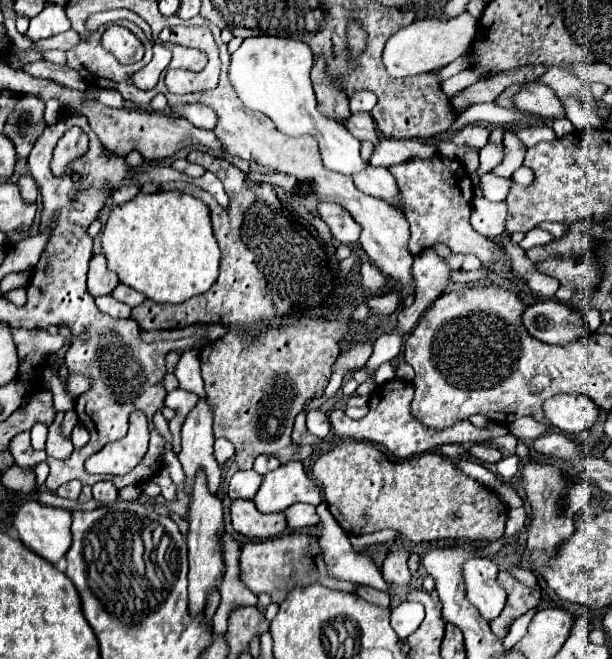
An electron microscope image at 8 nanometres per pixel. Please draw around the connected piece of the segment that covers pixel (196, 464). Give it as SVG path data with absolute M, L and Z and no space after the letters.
M200 397L196 407L186 415L182 425L182 451L180 463L186 471L186 491L192 491L192 481L196 471L202 467L208 475L208 485L216 493L220 485L220 467L212 453L212 407L206 397Z

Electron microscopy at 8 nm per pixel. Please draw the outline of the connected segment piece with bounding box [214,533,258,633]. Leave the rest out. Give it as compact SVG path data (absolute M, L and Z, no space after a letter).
M226 533L224 535L224 555L226 555L226 575L222 577L220 585L220 607L214 615L214 633L224 631L224 623L228 621L232 607L246 607L256 605L258 597L238 579L238 549L240 545Z

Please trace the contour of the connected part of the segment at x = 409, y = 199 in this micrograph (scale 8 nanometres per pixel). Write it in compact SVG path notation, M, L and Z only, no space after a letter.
M434 155L432 159L412 159L410 163L390 167L390 173L396 177L402 203L406 205L406 219L412 233L408 249L412 255L422 253L426 247L432 247L436 243L444 243L454 253L476 255L488 269L510 269L508 253L498 243L478 235L470 227L470 199L474 191L472 181L466 175L466 169L460 167L458 159L448 159L444 155Z

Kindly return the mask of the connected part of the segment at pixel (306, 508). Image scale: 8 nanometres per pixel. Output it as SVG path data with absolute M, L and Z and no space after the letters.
M294 503L284 511L284 515L288 521L288 529L302 529L320 523L316 507L308 503Z

